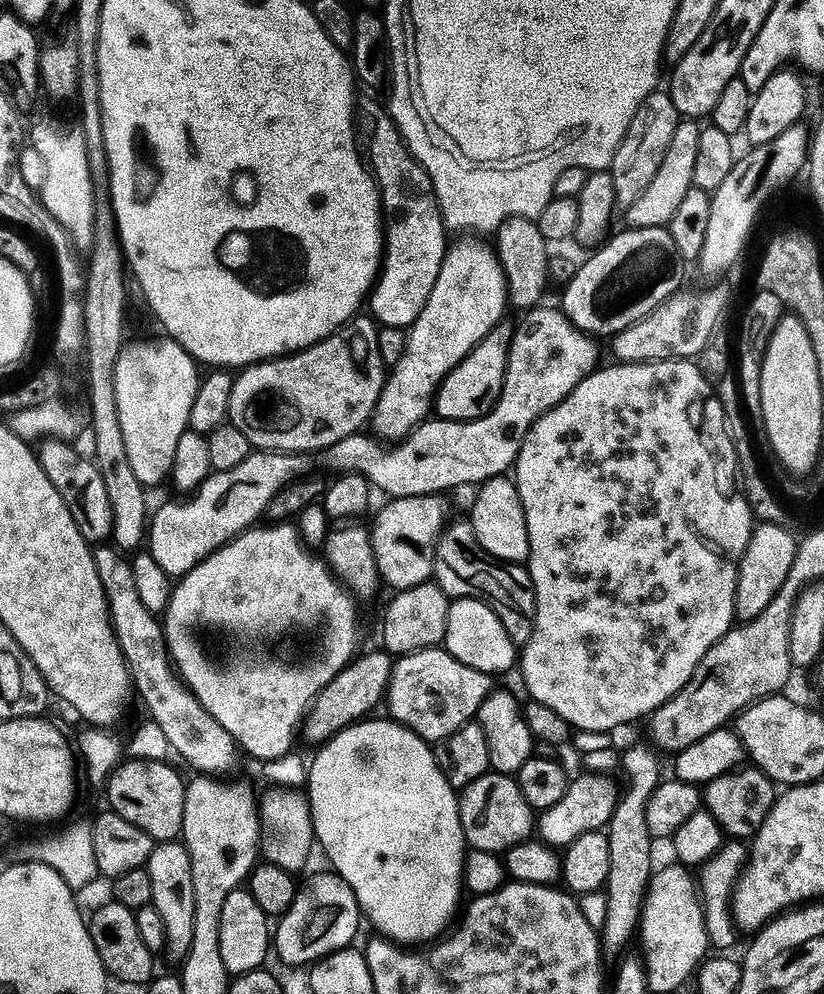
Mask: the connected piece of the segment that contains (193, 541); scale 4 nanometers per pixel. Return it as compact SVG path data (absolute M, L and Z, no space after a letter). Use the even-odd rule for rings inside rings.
M253 451L241 465L225 472L213 471L211 476L198 491L191 493L181 504L164 504L160 509L155 509L150 520L150 527L146 532L146 548L152 551L152 560L168 576L182 578L190 574L206 558L213 556L218 549L225 548L231 540L247 532L249 528L255 528L260 520L271 509L272 503L281 490L297 480L307 477L312 464L307 455L289 454L286 452Z

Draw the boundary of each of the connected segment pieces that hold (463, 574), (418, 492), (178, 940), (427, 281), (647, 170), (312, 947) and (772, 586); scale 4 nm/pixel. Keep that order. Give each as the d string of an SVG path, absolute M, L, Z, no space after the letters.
M467 519L449 523L436 546L434 583L453 601L481 600L498 614L518 646L530 642L536 625L536 587L523 564L507 564L490 555L478 542Z
M537 306L531 311L525 311L522 316L524 321L515 325L512 342L508 346L508 365L506 382L502 386L502 398L486 418L472 420L470 423L432 418L415 428L395 447L385 446L371 435L350 436L322 452L319 457L321 466L336 472L334 474L337 477L359 473L367 477L373 489L381 488L386 497L398 499L449 494L455 488L472 485L475 487L495 477L507 475L515 467L525 438L537 421L565 401L586 377L597 371L601 363L600 348L596 345L599 343L587 332L574 327L559 307L546 307Z
M157 843L146 867L150 882L154 886L151 907L156 908L158 914L162 914L162 923L166 926L166 956L182 962L194 942L194 870L190 866L190 854L183 843Z
M383 103L368 104L365 108L363 105L362 116L363 131L364 128L368 131L366 163L380 188L380 200L384 204L386 221L384 263L380 270L380 277L376 280L376 286L370 293L370 308L372 304L370 315L377 325L408 330L422 314L422 310L426 309L430 294L434 291L434 284L442 271L443 260L450 247L450 233L444 226L444 215L441 214L436 201L436 191L430 182L430 174L412 156L398 126L388 115L387 107Z
M657 90L650 94L626 132L625 140L618 146L614 154L611 174L614 180L614 191L617 195L617 209L627 210L646 194L650 182L658 175L662 162L666 162L666 150L670 150L670 142L674 142L674 130L678 130L682 119L682 109L674 106L671 95L667 91Z
M335 871L318 872L312 875L304 884L297 889L295 900L285 916L279 919L273 935L273 949L278 954L281 962L286 966L309 967L323 958L341 950L349 949L360 930L362 924L362 913L357 896L350 889L345 879Z
M759 523L754 529L750 546L739 566L739 582L736 591L736 613L743 623L748 623L770 606L778 591L785 585L790 569L797 557L799 541L789 529L773 524Z

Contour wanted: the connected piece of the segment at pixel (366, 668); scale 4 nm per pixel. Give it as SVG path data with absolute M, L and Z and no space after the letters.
M383 650L368 652L357 655L348 667L343 668L322 690L315 703L312 704L312 711L308 713L302 729L303 739L308 739L315 746L323 746L333 740L342 730L346 730L351 724L359 724L361 720L369 719L376 707L385 703L390 678L392 677L393 657Z

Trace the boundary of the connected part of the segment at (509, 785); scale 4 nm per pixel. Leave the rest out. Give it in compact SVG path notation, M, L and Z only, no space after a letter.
M489 772L459 795L460 821L467 845L501 855L529 839L536 828L536 813L522 797L519 783L511 776Z

